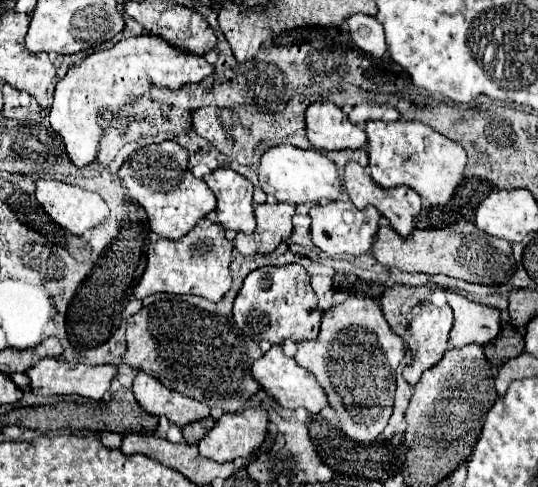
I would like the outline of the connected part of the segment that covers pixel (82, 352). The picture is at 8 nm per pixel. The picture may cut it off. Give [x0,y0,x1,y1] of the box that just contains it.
[66,210,148,372]

